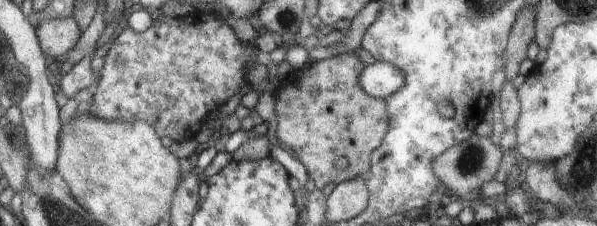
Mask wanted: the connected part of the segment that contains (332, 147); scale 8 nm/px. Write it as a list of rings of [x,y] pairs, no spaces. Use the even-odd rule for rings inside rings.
[[[342,52],[330,59],[316,61],[309,59],[302,70],[293,71],[284,81],[280,81],[279,90],[274,93],[277,100],[276,114],[278,127],[276,136],[281,146],[304,165],[307,176],[322,190],[329,183],[337,184],[365,177],[370,172],[371,152],[375,151],[384,140],[388,130],[386,103],[381,98],[366,95],[360,89],[358,75],[365,67],[355,52]],[[340,156],[345,157],[348,165],[344,169],[336,167]]]

